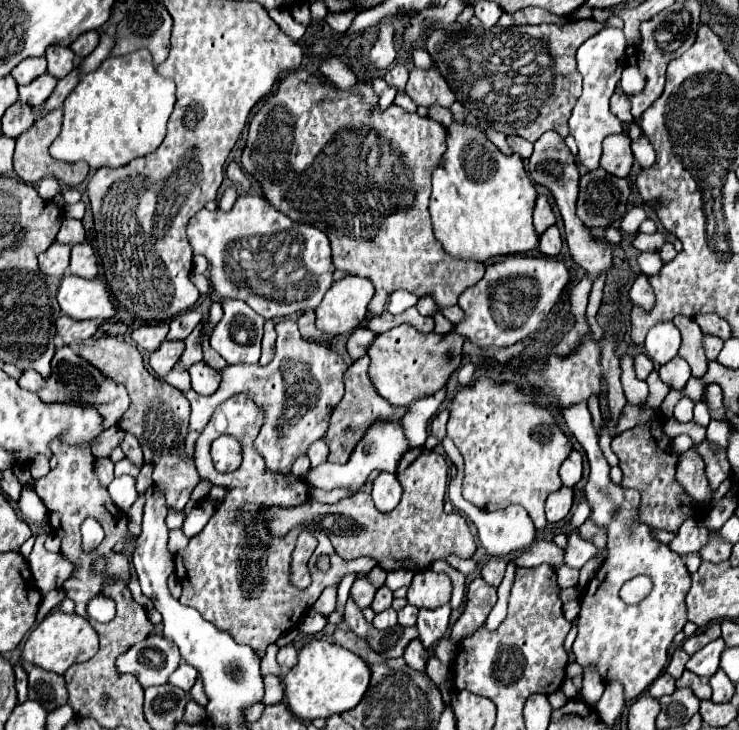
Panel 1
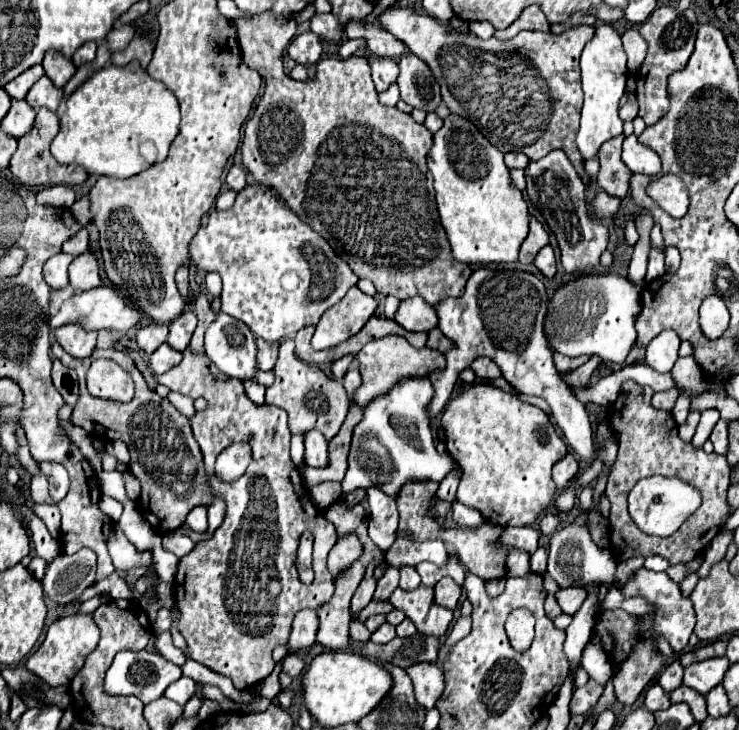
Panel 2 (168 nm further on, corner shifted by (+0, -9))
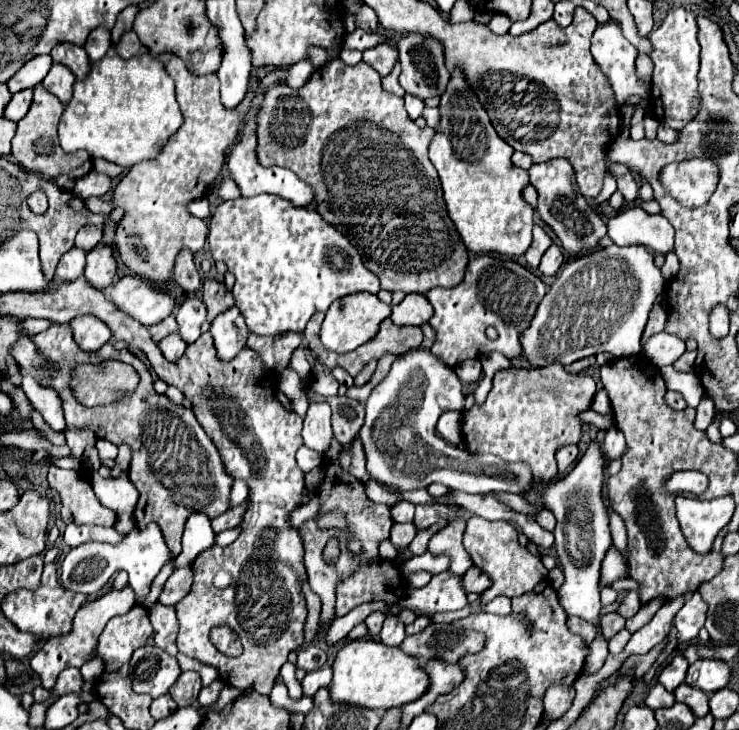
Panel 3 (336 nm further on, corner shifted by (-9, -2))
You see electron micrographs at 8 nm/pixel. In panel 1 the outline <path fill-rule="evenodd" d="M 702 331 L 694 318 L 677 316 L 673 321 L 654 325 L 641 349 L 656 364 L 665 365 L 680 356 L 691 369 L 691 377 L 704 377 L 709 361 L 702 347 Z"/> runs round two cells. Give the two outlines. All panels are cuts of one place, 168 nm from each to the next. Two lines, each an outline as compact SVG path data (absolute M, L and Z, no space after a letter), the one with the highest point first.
M677 316L673 319L676 328L679 329L682 343L679 347L678 356L684 359L691 369L691 377L704 377L708 370L709 361L702 347L702 331L694 318Z
M664 321L650 328L641 349L656 366L661 366L678 356L681 343L682 337L676 324Z

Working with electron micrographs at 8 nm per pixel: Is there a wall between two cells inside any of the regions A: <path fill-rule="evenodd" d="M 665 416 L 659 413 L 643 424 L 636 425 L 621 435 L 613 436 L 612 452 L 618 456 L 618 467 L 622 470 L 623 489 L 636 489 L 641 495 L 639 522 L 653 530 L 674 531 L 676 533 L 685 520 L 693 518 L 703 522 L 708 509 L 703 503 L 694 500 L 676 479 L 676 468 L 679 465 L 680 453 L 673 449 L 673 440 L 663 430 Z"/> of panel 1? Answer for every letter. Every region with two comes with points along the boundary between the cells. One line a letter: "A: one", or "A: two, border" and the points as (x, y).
A: one

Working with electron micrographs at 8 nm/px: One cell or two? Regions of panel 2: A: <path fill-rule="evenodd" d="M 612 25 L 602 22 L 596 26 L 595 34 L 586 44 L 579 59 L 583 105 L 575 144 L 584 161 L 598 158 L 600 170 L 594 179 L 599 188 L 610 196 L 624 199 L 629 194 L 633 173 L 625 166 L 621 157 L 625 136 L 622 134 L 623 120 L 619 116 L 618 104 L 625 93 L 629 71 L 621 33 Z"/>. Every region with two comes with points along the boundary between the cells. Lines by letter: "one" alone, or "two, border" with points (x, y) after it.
A: two, border (622, 135), (615, 135), (608, 139), (599, 148), (597, 157)

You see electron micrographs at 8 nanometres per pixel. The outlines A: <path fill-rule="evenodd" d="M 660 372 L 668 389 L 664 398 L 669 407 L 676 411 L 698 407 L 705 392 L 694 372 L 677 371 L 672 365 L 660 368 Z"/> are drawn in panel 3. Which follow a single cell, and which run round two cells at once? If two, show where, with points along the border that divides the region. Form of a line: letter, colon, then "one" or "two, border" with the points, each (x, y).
A: two, border (668, 390), (678, 392), (688, 407)

